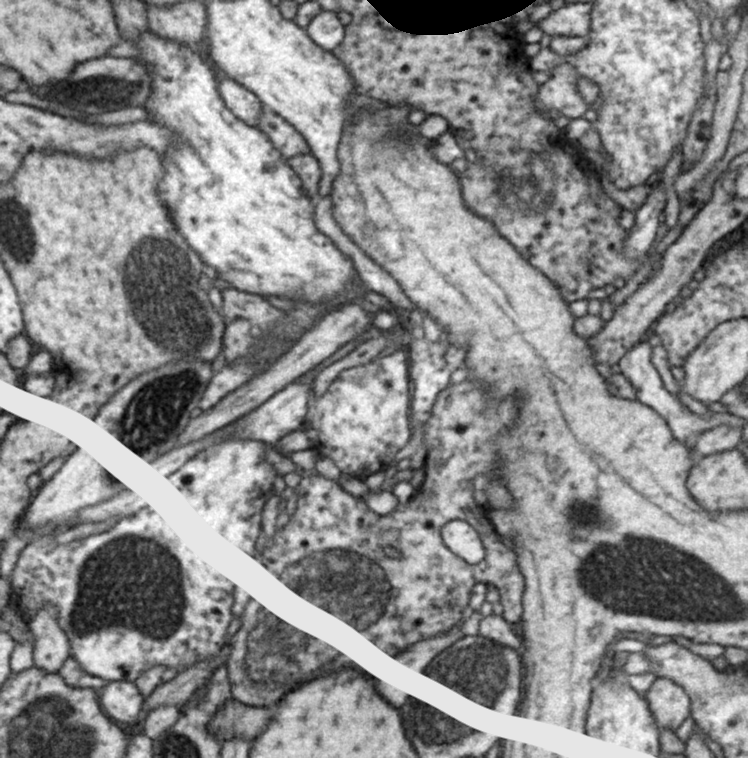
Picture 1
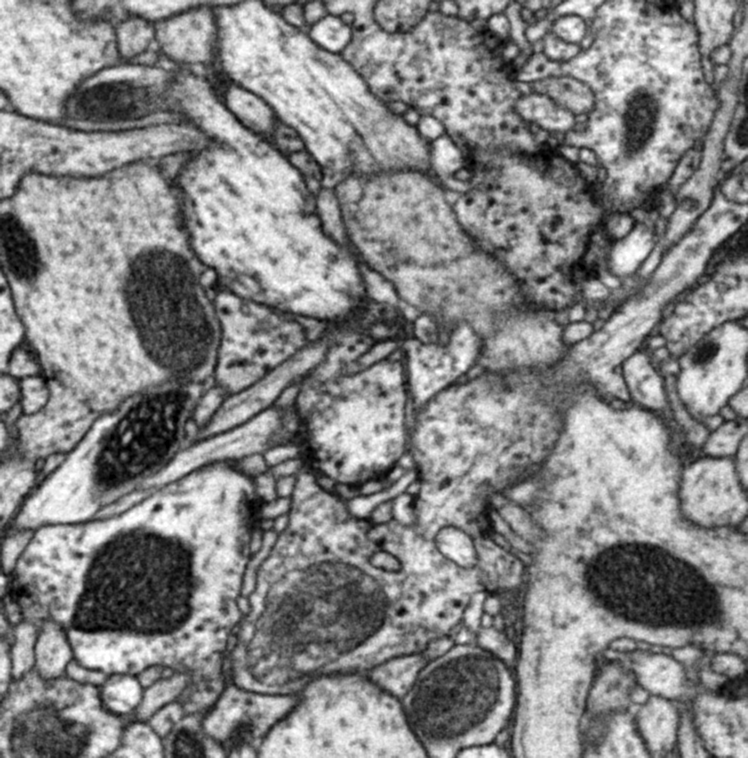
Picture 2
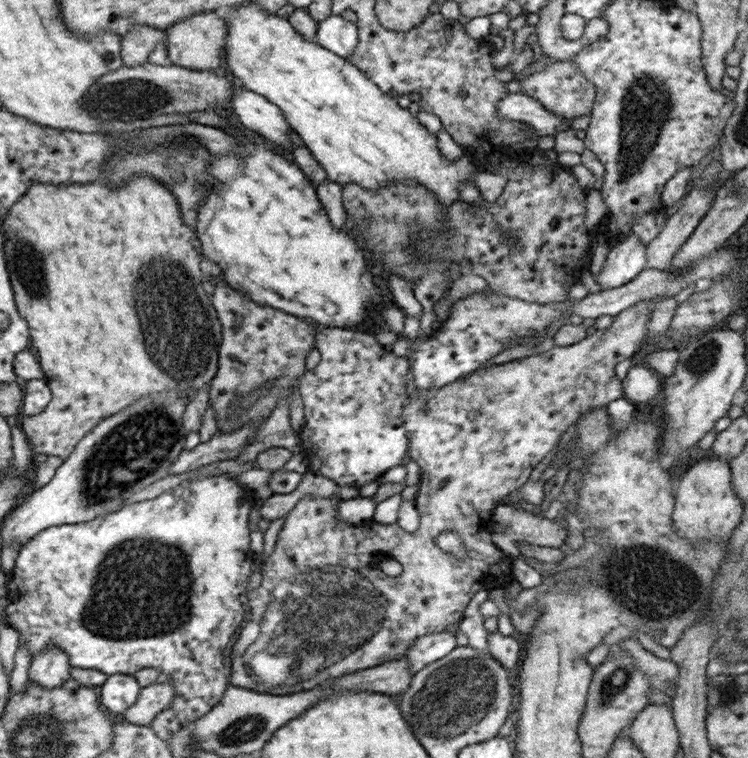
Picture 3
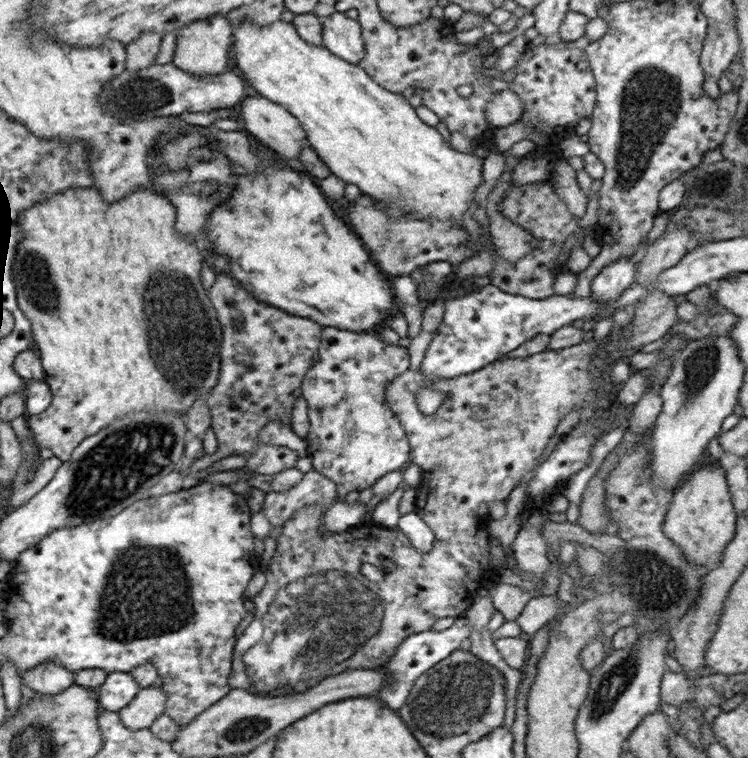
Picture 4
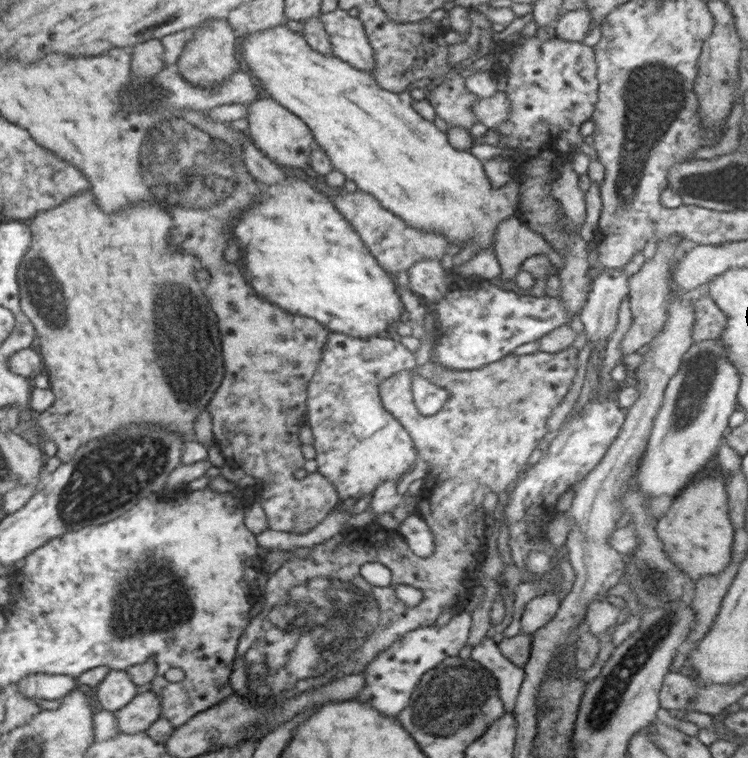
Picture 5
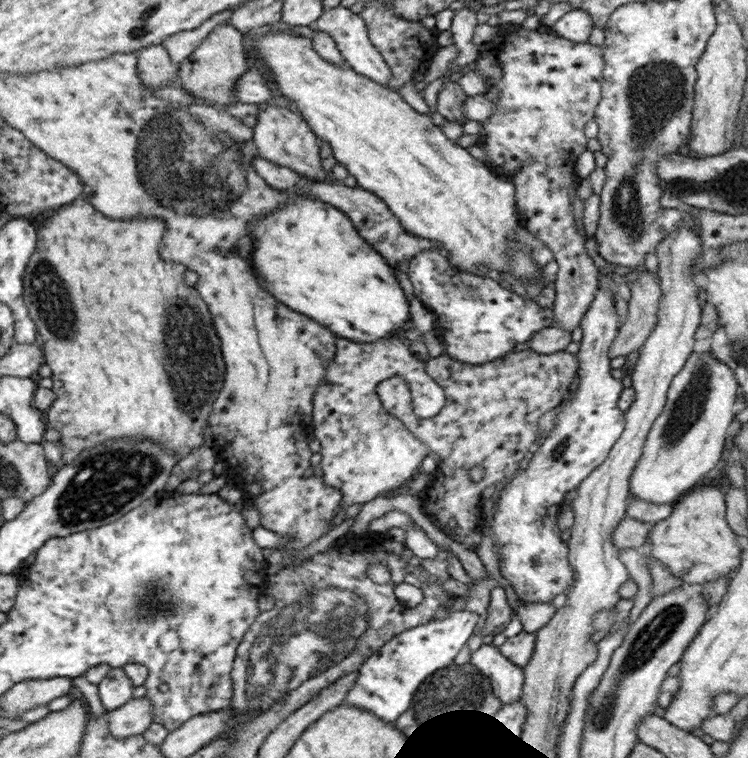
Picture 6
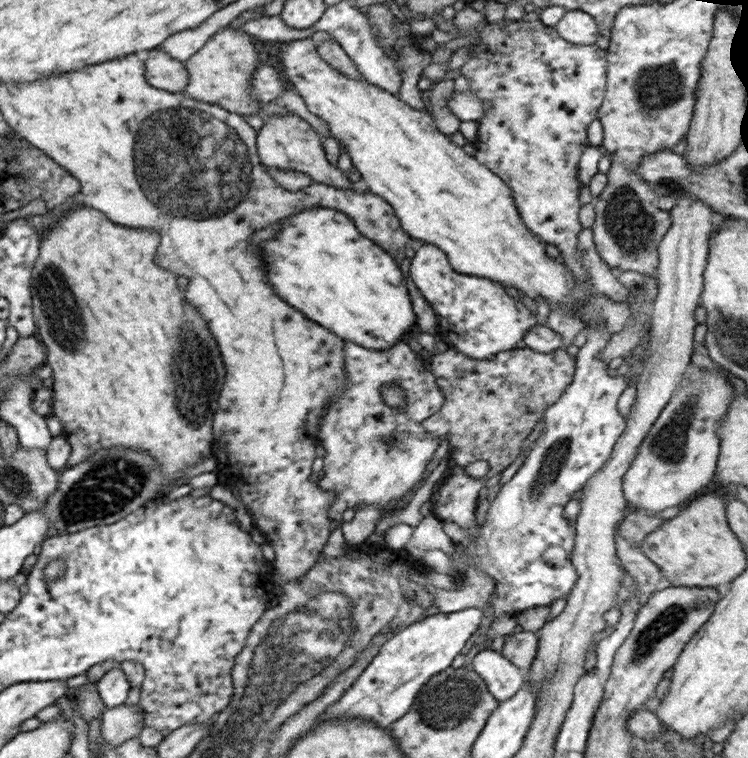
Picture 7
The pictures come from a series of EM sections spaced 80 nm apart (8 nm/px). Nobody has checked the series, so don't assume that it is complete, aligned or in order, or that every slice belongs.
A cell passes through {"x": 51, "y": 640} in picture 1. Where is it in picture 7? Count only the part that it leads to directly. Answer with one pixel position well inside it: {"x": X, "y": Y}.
{"x": 22, "y": 701}

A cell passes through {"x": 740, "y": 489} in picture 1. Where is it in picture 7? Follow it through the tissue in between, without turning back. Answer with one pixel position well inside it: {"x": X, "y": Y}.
{"x": 698, "y": 550}

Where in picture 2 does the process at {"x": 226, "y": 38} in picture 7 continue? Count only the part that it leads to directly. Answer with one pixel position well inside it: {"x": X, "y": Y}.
{"x": 190, "y": 38}

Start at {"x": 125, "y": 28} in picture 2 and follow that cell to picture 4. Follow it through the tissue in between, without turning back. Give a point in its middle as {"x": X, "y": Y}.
{"x": 142, "y": 53}

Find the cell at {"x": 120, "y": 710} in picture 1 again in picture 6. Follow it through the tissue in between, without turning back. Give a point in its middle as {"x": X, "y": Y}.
{"x": 116, "y": 690}

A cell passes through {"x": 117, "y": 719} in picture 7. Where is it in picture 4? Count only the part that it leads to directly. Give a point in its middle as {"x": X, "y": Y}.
{"x": 140, "y": 714}

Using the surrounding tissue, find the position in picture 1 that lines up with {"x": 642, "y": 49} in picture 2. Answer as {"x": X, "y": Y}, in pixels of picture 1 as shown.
{"x": 649, "y": 37}

